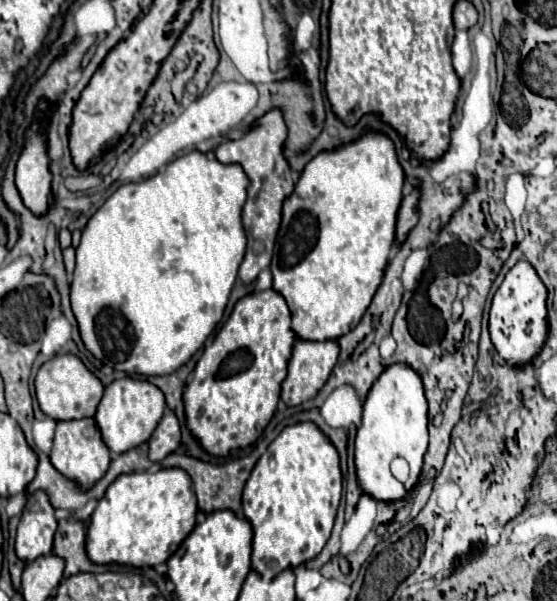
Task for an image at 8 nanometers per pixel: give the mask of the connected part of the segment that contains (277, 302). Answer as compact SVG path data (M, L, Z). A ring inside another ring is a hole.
M273 288L261 292L255 290L235 304L229 320L213 338L213 344L203 350L203 356L195 366L195 376L185 388L187 426L209 454L225 456L231 450L247 448L263 434L265 426L277 410L281 398L281 384L287 376L287 364L291 360L295 340L297 336L291 330L289 306L285 298Z

